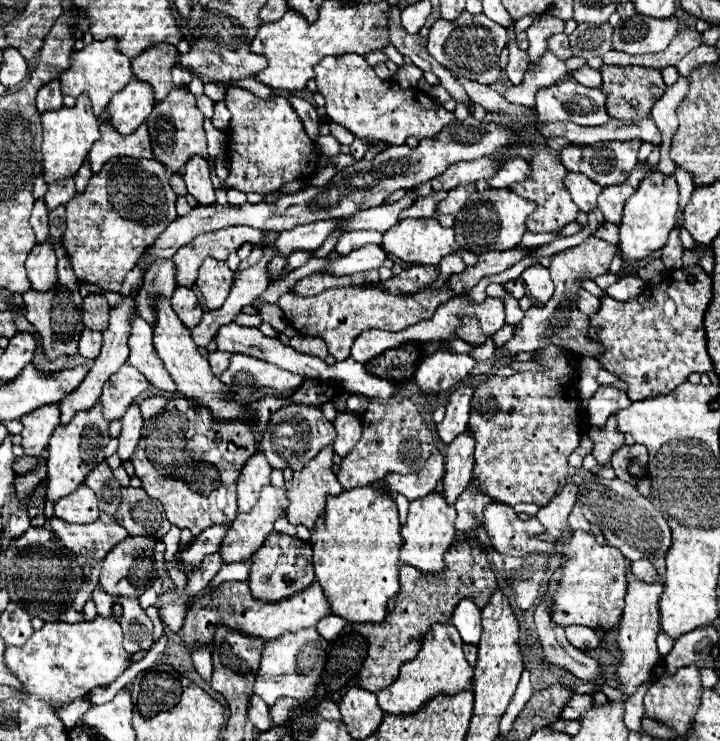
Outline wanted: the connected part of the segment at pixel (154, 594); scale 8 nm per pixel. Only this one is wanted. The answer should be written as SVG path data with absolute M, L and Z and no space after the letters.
M153 583L146 587L144 593L139 597L140 606L146 610L149 606L156 605L159 593L155 590Z

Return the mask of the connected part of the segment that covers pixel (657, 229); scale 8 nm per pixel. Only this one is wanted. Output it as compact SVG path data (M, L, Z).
M660 169L648 171L648 175L640 181L636 193L624 205L624 215L620 223L620 249L624 261L644 259L656 249L664 247L670 231L678 221L678 211L680 211L678 197L680 193L674 175L664 175Z

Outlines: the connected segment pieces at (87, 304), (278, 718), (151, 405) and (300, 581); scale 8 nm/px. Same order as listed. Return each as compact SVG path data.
M90 293L84 297L82 323L88 329L104 331L108 327L108 311L110 311L110 307L108 307L104 293Z
M288 697L278 699L278 701L270 707L272 721L274 721L276 725L284 725L286 719L288 719L288 715L290 715L290 711L292 711L294 707L298 707L298 705L300 705L300 701L296 701L296 699L288 699Z
M154 395L154 397L144 399L144 401L140 403L142 417L144 417L144 419L150 419L150 417L158 415L158 413L164 409L164 405L166 405L166 397L162 397L162 395Z
M274 531L262 547L252 555L250 559L250 577L248 585L252 589L252 595L262 601L280 601L286 599L302 589L306 589L314 581L314 567L312 567L312 547L308 541L302 541L298 537L282 535Z

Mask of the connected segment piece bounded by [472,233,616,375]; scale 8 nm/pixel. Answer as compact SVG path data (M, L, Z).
M594 233L588 235L580 245L564 249L560 253L552 255L552 263L548 267L550 277L554 281L554 295L548 303L544 305L532 305L524 319L520 321L514 337L500 349L496 349L494 359L490 361L478 361L476 367L472 369L472 375L486 375L502 357L520 353L520 351L536 351L542 349L546 345L558 345L558 347L566 347L572 353L578 353L582 357L600 357L604 353L604 345L600 341L594 341L588 337L588 317L584 313L580 313L580 309L576 307L576 295L578 291L582 291L582 279L596 279L598 275L604 275L610 271L610 261L616 253L616 245L606 243L604 239L598 239Z

